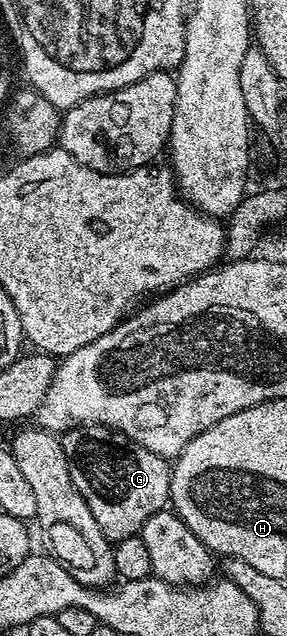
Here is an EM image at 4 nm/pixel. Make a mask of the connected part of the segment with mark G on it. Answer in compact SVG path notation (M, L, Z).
M82 424L61 433L64 458L68 458L68 474L76 482L76 490L88 502L96 526L107 540L117 542L141 533L144 522L152 514L163 511L171 499L171 465L167 457L152 454L152 450L135 450L128 437L103 424Z

